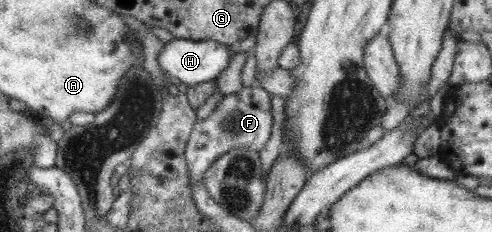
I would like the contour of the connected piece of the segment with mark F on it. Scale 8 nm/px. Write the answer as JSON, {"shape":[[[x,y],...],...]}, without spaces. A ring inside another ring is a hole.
{"shape":[[[251,86],[222,96],[212,113],[204,119],[195,119],[184,151],[187,178],[202,181],[206,168],[230,148],[262,149],[272,130],[270,93],[259,86]]]}

